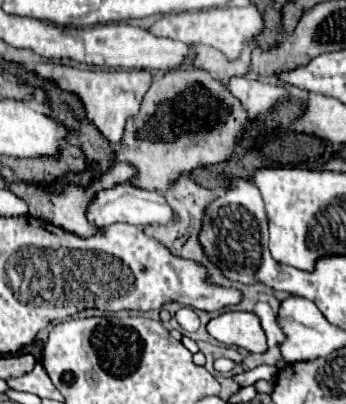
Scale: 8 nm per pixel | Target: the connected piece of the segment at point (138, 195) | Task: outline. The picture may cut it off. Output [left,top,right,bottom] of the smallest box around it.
[86,184,172,228]

